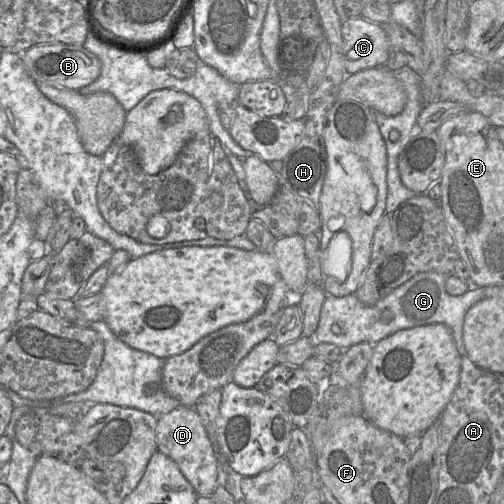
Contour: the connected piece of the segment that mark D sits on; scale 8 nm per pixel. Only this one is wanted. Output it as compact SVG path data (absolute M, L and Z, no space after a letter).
M179 406L157 417L157 449L171 458L198 496L212 496L219 484L219 465L201 418L193 407Z

